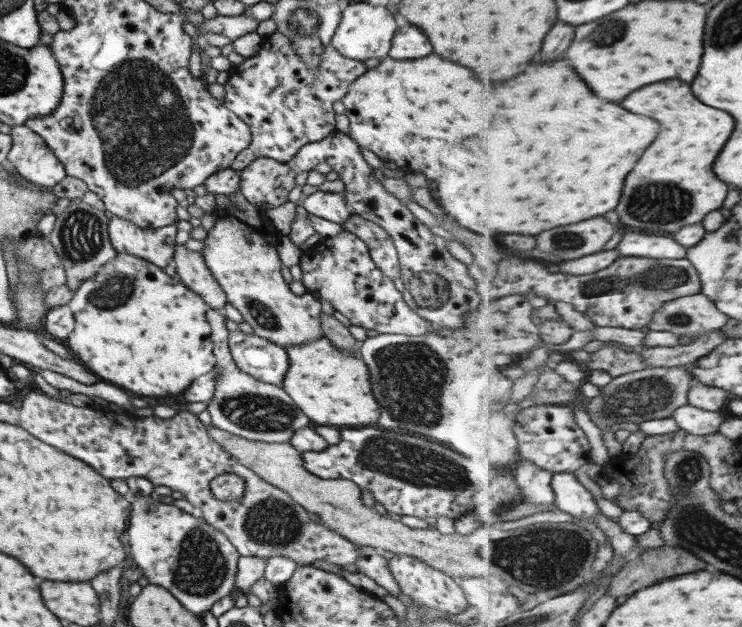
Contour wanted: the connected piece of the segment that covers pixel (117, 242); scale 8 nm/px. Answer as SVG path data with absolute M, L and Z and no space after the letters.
M112 216L106 229L116 253L131 254L162 269L172 260L176 222L149 229L139 228L127 219Z

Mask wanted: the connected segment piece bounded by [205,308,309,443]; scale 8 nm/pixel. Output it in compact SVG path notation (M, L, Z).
M217 310L206 312L206 323L210 328L212 353L216 370L215 391L206 402L205 410L211 417L213 426L247 440L267 443L289 443L296 430L309 426L307 416L295 408L293 400L280 387L255 380L254 376L241 372L232 361L228 347L229 332L225 327L225 317Z

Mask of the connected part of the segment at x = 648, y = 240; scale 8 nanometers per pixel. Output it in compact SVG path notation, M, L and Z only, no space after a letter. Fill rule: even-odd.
M627 234L625 240L617 246L621 256L643 256L643 258L687 259L688 248L679 244L674 237L649 236L649 234Z

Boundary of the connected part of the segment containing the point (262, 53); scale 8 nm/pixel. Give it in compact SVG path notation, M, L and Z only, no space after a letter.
M275 30L262 38L261 45L253 56L244 58L243 62L232 66L229 70L228 79L223 84L225 90L223 106L244 121L250 132L250 143L229 163L230 169L237 172L261 156L289 164L290 159L304 144L319 142L329 136L330 132L336 130L333 102L341 100L351 81L366 71L363 61L341 56L331 46L323 47L320 55L322 62L317 69L308 69L294 51L289 39Z

